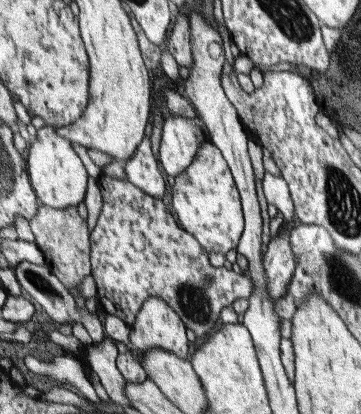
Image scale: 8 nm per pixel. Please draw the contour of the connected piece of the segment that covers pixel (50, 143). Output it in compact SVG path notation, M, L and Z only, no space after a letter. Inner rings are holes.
M41 127L35 131L35 139L25 151L27 161L27 173L31 187L39 199L39 203L51 207L51 209L67 209L81 205L85 185L87 185L87 173L75 155L75 151L69 145L69 139L55 133L55 127Z

